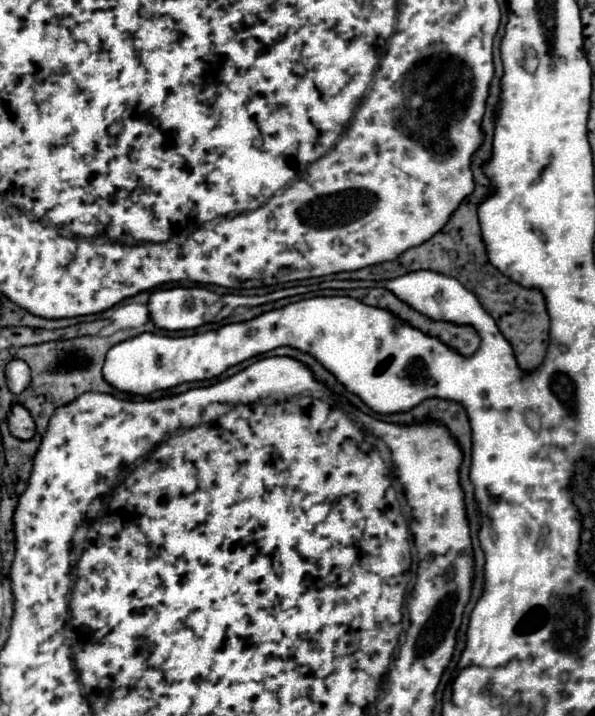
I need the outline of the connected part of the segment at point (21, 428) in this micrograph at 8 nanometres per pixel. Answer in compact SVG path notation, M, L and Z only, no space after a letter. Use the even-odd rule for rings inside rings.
M20 404L12 406L12 410L8 414L8 426L10 426L12 436L18 440L32 440L36 434L36 426L34 426L30 412Z

